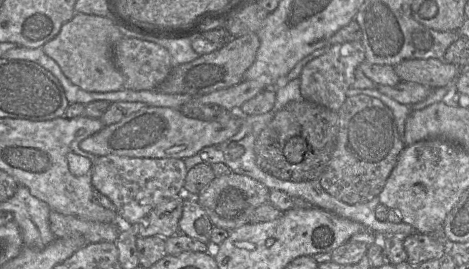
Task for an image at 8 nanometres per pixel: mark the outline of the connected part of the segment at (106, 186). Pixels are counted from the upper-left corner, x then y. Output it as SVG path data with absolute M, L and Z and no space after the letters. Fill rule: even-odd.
M106 155L96 159L92 186L113 202L120 223L131 227L144 219L157 205L183 196L187 171L183 159Z

